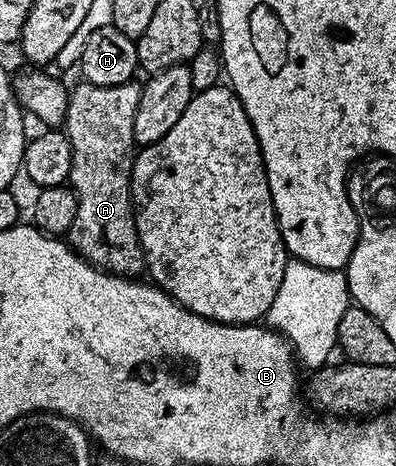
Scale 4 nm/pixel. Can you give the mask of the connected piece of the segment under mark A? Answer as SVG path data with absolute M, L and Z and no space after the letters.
M85 80L79 83L75 90L69 91L64 123L64 133L72 148L72 168L68 185L74 191L78 201L76 220L72 220L68 245L70 249L96 267L112 274L120 274L124 278L137 279L141 275L138 273L146 270L146 259L142 253L138 225L134 222L136 202L130 197L130 177L134 171L136 157L134 125L142 86L134 80L115 86L97 86Z

